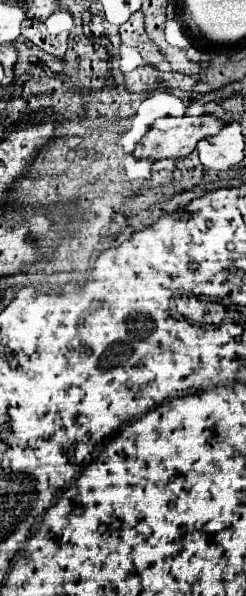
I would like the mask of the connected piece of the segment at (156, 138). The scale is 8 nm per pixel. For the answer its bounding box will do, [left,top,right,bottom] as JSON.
[133,115,227,161]

